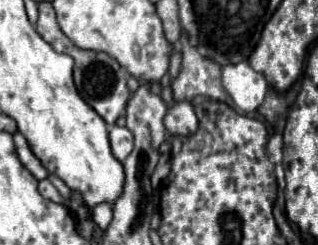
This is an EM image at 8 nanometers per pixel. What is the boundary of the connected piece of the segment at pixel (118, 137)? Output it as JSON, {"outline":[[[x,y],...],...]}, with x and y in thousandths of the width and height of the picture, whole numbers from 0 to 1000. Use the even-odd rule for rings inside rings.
{"outline":[[[355,514],[349,539],[343,539],[343,571],[349,571],[349,612],[355,612],[355,637],[387,661],[412,612],[418,612],[418,547],[399,531],[399,522],[381,522],[381,514]]]}

